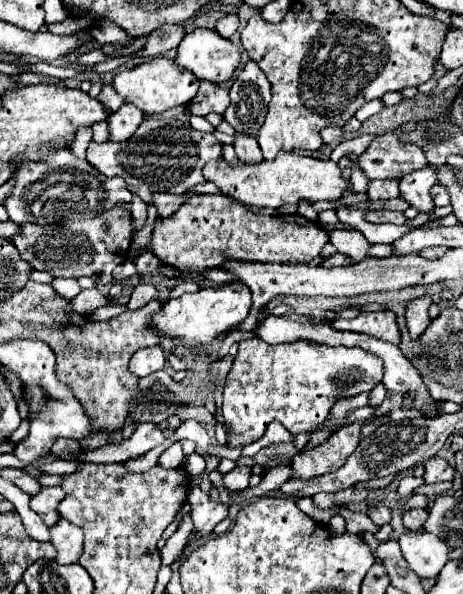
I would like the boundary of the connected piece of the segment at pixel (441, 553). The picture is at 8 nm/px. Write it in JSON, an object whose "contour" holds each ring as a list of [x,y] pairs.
{"contour":[[[403,533],[399,545],[403,559],[419,577],[437,577],[447,563],[447,543],[431,533]]]}

